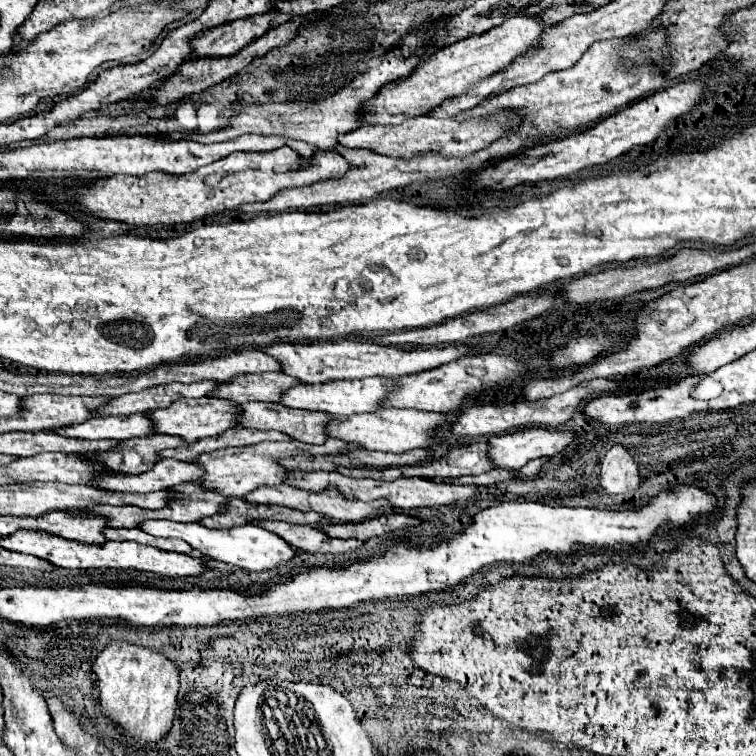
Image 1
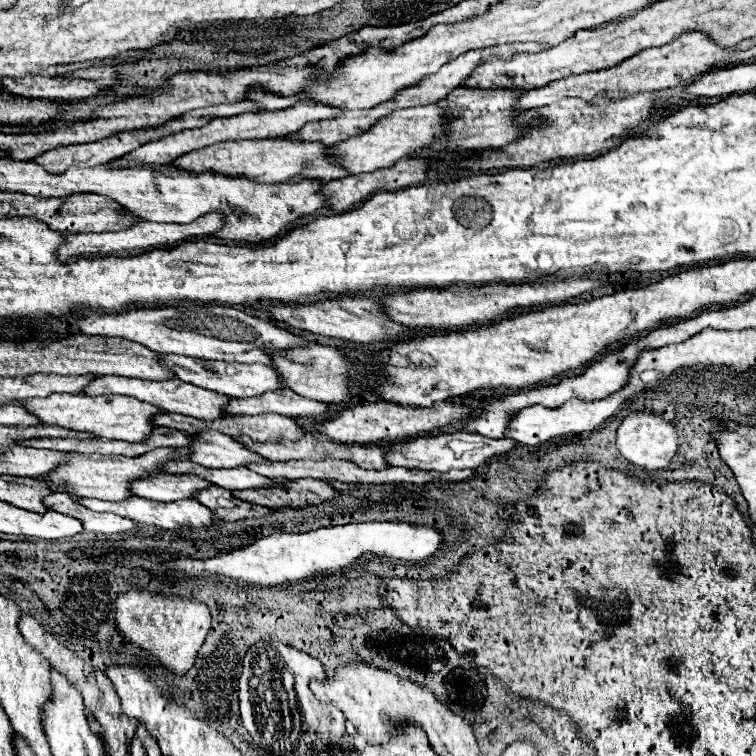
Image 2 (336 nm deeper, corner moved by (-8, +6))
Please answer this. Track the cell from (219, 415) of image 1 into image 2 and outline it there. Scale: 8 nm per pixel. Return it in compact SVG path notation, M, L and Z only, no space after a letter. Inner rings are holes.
M53 394L47 398L35 398L21 402L29 412L33 412L43 424L57 424L71 430L93 432L99 438L107 440L125 440L125 442L141 442L149 438L153 432L153 416L163 412L153 404L145 404L141 400L133 400L127 396L85 396L85 394Z

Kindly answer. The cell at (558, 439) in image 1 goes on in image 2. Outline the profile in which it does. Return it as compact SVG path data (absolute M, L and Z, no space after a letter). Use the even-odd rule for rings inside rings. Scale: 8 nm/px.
M453 432L453 434L439 434L439 436L419 436L415 440L405 440L397 442L387 450L387 462L393 466L403 466L403 468L421 468L421 470L433 470L433 472L449 472L453 468L463 470L463 468L479 468L485 464L489 458L503 456L509 450L513 450L517 444L513 440L501 438L487 438L475 432Z

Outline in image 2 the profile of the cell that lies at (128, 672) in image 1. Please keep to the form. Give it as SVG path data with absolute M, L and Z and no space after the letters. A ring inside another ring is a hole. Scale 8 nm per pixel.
M131 590L121 594L117 598L115 620L117 630L127 644L149 652L149 656L153 656L161 668L175 676L185 676L191 670L195 656L205 642L205 634L211 626L211 616L203 602L157 596L147 590Z

